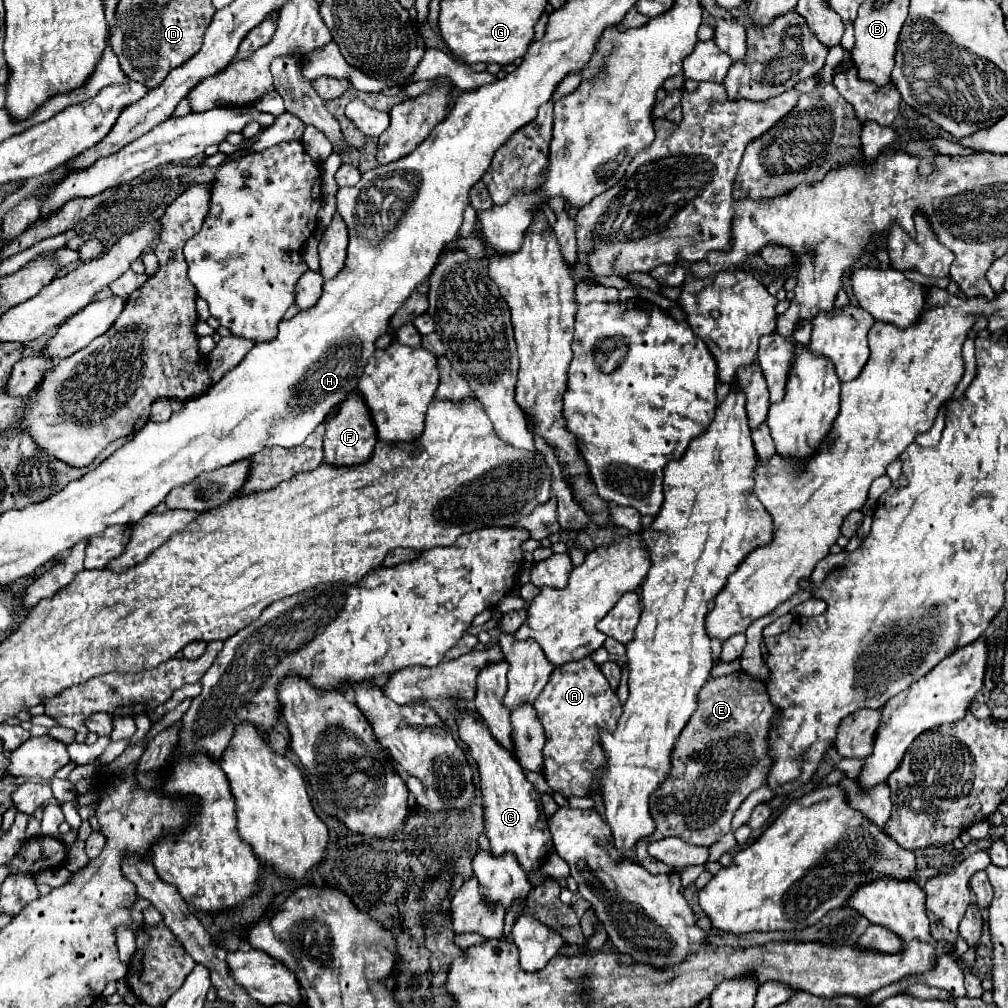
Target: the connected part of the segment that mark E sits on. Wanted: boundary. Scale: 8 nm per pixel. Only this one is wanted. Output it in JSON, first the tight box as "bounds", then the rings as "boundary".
{"bounds":[646,671,778,847],"boundary":[[[734,671],[730,675],[706,681],[702,693],[698,695],[698,709],[694,711],[694,717],[690,717],[690,721],[686,723],[686,729],[682,729],[678,745],[674,745],[674,765],[670,777],[666,779],[666,785],[662,785],[662,789],[658,789],[654,797],[650,797],[650,813],[656,821],[656,833],[650,835],[646,843],[650,845],[652,841],[660,841],[666,837],[680,837],[688,843],[710,847],[724,833],[728,833],[732,817],[742,801],[754,789],[766,783],[766,769],[770,767],[770,759],[766,755],[766,737],[770,719],[776,715],[778,709],[772,707],[766,685],[750,677],[746,671]]]}

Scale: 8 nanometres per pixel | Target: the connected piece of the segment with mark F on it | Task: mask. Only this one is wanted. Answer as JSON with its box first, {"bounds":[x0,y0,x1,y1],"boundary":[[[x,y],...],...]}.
{"bounds":[324,393,376,467],"boundary":[[[352,393],[326,421],[326,435],[324,435],[324,463],[334,465],[334,467],[354,467],[366,463],[376,445],[376,435],[374,435],[374,425],[370,425],[370,413],[366,413],[366,405],[362,405],[362,399]]]}

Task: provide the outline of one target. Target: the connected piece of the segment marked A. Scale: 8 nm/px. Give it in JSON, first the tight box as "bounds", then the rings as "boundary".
{"bounds":[534,657,622,797],"boundary":[[[586,657],[582,661],[568,661],[550,675],[546,689],[534,703],[536,715],[542,721],[546,743],[542,749],[542,773],[552,791],[564,797],[588,795],[588,789],[602,767],[602,749],[598,749],[598,729],[612,729],[622,715],[622,705],[610,689],[598,665]]]}

